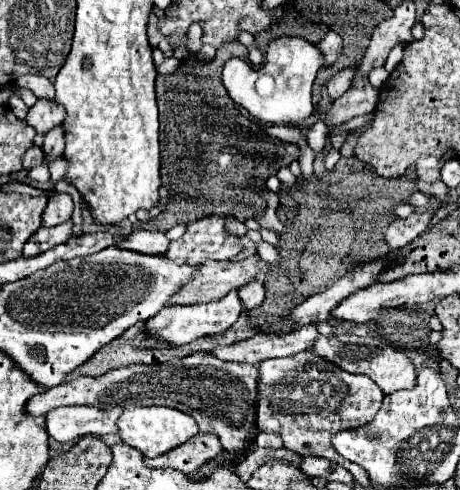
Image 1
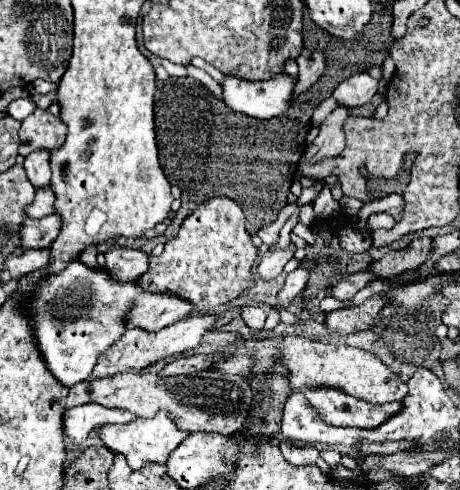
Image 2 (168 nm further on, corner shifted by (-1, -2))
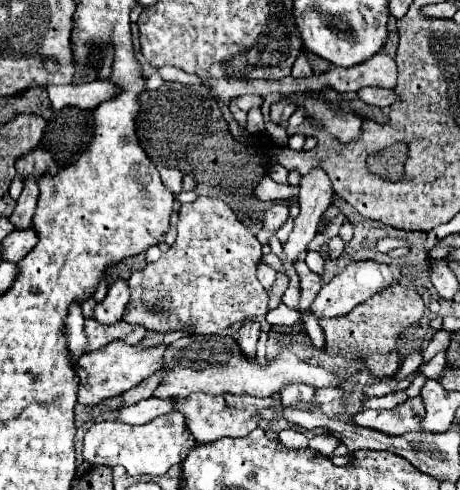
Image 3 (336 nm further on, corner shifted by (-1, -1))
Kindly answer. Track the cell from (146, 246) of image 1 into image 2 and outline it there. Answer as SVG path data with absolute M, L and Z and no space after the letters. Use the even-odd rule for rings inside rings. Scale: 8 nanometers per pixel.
M113 248L105 254L107 272L119 282L135 282L143 272L147 272L147 254L141 250Z

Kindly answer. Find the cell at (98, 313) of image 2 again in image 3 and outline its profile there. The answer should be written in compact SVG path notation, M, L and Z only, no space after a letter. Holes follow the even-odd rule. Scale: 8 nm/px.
M75 301L69 307L69 313L67 313L67 319L65 319L65 327L63 327L65 329L65 337L67 337L67 349L71 353L73 365L77 365L79 357L87 351L87 335L83 331L83 325L85 325L85 315L83 315L81 303Z

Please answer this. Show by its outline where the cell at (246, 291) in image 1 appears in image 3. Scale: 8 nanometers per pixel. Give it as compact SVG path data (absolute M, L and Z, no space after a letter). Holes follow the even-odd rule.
M247 321L247 323L243 323L241 329L239 329L239 337L237 337L237 341L239 341L241 351L243 351L249 359L255 357L255 347L257 347L259 331L261 331L259 321Z

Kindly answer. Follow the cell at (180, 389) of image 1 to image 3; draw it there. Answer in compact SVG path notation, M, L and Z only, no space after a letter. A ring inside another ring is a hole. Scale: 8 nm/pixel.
M193 393L189 397L173 397L175 411L185 415L187 427L197 443L211 443L221 437L243 437L257 427L257 415L265 407L273 407L275 401L271 397L259 399L253 395L207 395L207 393Z

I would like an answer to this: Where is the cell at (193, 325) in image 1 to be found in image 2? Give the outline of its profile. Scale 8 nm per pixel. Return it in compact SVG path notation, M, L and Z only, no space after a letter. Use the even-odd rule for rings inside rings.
M189 316L187 320L179 320L159 332L143 332L141 328L131 328L131 330L125 330L123 336L119 340L115 340L97 360L91 376L87 380L95 380L95 378L109 378L109 376L115 376L115 374L121 374L121 372L129 372L129 370L143 370L151 364L157 364L159 360L163 358L169 358L169 356L175 356L175 354L185 354L185 352L191 352L201 336L211 330L211 326L217 322L215 316Z

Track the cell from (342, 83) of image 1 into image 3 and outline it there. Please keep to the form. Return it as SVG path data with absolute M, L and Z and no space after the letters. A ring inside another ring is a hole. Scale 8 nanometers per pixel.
M363 87L363 91L359 91L357 97L367 105L377 105L377 107L385 107L397 101L397 95L393 93L393 89L383 89L383 87Z

